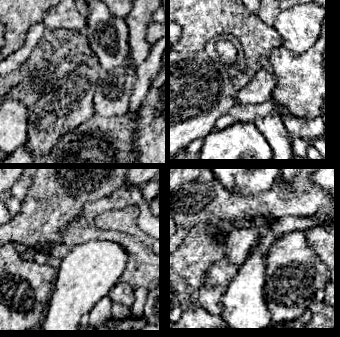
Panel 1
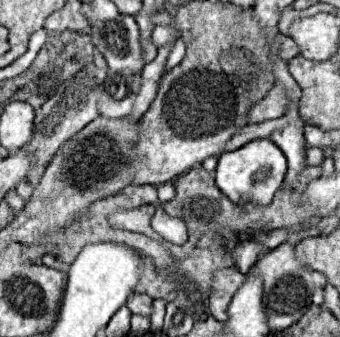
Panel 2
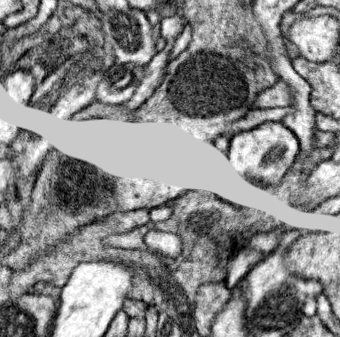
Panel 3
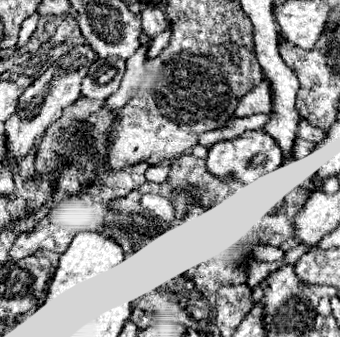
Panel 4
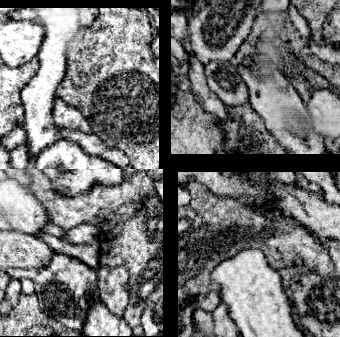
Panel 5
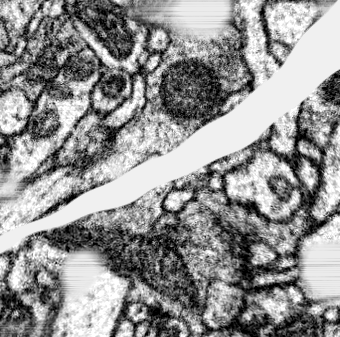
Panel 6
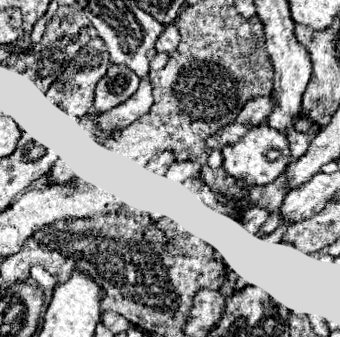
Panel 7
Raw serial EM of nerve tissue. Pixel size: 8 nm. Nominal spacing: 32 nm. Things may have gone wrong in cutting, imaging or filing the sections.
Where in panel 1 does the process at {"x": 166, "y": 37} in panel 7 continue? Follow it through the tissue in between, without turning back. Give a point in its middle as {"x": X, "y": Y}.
{"x": 157, "y": 32}

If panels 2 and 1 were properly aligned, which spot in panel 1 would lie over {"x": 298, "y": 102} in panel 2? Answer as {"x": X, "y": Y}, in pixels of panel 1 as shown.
{"x": 276, "y": 91}

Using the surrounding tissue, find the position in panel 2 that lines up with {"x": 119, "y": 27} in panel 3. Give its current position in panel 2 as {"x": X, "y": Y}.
{"x": 107, "y": 35}

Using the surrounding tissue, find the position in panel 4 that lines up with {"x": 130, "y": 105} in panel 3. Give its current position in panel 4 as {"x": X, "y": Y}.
{"x": 118, "y": 100}

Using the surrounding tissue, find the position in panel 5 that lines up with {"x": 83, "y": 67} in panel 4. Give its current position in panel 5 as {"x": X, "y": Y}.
{"x": 244, "y": 70}

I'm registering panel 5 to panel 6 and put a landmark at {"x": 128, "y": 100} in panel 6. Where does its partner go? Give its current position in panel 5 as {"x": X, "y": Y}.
{"x": 212, "y": 95}

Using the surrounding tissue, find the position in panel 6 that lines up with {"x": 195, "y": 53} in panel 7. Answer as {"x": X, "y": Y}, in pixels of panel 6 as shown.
{"x": 182, "y": 54}

